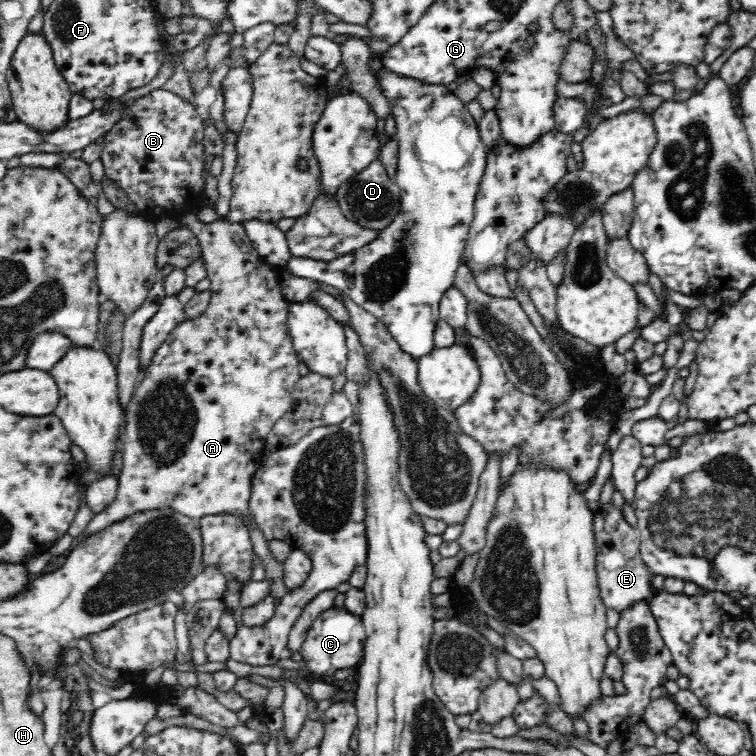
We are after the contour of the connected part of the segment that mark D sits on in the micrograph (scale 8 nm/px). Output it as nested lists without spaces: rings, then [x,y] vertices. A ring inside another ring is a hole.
[[[380,160],[372,162],[364,171],[354,178],[343,182],[336,188],[334,198],[338,201],[342,214],[364,228],[381,230],[392,222],[400,210],[400,189],[394,179],[388,176],[384,164]]]

